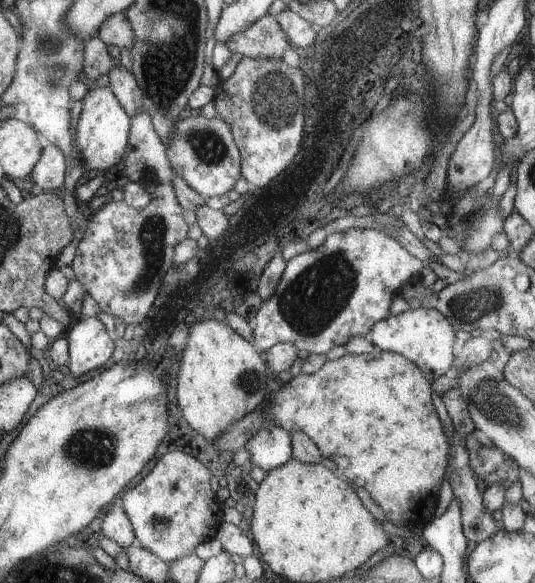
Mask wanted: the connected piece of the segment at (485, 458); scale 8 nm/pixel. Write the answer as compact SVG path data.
M474 431L466 438L465 447L469 456L469 467L472 469L472 478L482 480L486 485L504 484L504 490L516 481L518 466L510 456L504 456L496 446L488 447L481 443Z

